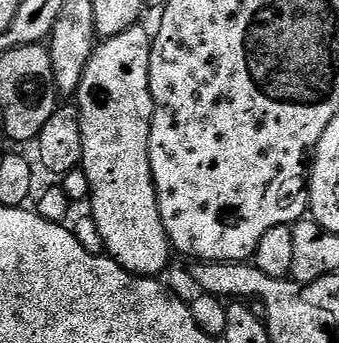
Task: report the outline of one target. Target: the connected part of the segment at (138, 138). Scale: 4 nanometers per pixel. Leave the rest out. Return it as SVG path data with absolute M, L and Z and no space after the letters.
M144 25L132 26L129 30L119 32L115 36L98 41L90 57L90 62L83 72L82 82L75 93L75 105L77 111L81 113L81 127L83 128L83 156L81 158L80 169L84 170L87 180L90 182L91 203L93 210L91 217L99 228L99 236L103 236L105 254L110 258L116 258L117 263L125 270L130 270L133 274L142 276L161 276L161 273L169 266L169 254L171 247L169 237L163 228L163 216L159 216L159 204L157 203L157 193L153 183L153 173L151 172L151 160L149 159L149 137L151 136L151 124L153 123L153 97L151 96L151 84L149 83L149 61L153 51L150 31L144 30Z

